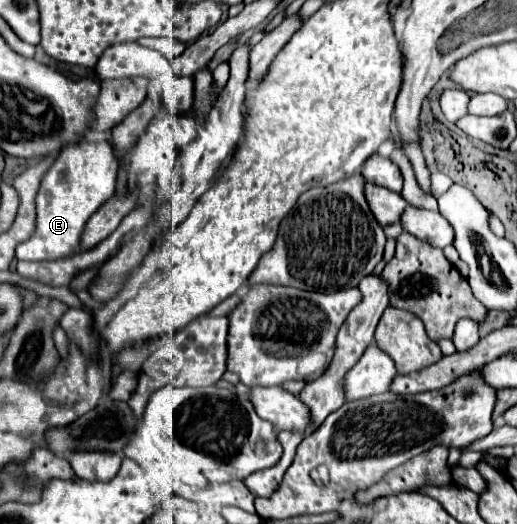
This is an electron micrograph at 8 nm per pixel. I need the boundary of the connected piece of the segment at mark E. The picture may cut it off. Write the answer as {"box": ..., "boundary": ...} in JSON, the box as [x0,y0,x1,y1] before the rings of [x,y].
{"box":[16,141,118,261],"boundary":[[[80,141],[80,145],[66,147],[40,183],[36,195],[36,231],[16,247],[16,259],[48,261],[72,255],[80,245],[80,235],[90,215],[114,195],[116,173],[118,159],[110,141]]]}

